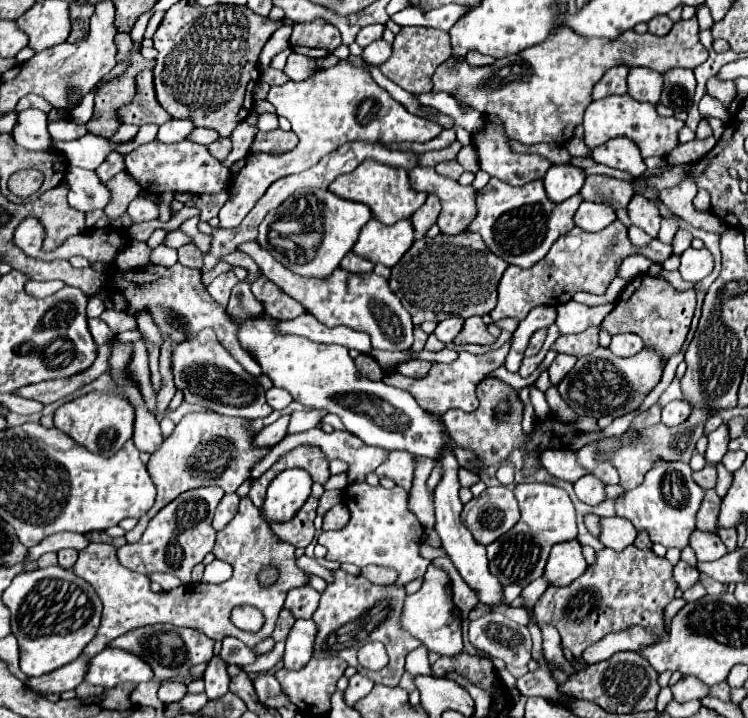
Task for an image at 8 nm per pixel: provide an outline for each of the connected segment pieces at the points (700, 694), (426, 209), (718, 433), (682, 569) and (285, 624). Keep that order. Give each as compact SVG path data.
M682 676L674 686L674 700L678 702L686 702L686 700L702 700L708 696L710 688L706 684L702 684L700 680L696 680L696 676Z
M428 194L428 200L422 204L422 208L412 216L412 226L416 230L416 238L424 238L426 230L436 224L436 218L440 214L440 198L436 194Z
M722 424L718 430L714 430L712 434L708 434L708 450L706 450L706 454L704 454L704 458L706 458L706 464L718 464L720 460L722 460L722 456L728 452L728 442L730 442L730 438L728 438L728 428L726 428L726 424Z
M680 560L676 566L674 566L674 580L678 582L678 588L684 592L688 588L692 588L696 582L698 582L698 576L700 572L696 568L690 568L684 560Z
M282 612L282 614L280 614L280 618L278 618L278 624L276 624L276 628L274 628L272 638L274 638L276 642L286 640L286 636L288 636L290 628L294 626L294 622L296 622L296 618L294 618L290 612Z

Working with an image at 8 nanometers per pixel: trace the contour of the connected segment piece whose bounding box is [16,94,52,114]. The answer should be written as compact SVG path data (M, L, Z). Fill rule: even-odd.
M28 94L28 96L24 96L24 98L18 102L16 112L26 110L26 108L38 108L38 110L42 110L42 112L48 114L48 112L52 110L52 104L48 104L44 98L40 98L40 96L36 96L36 94Z

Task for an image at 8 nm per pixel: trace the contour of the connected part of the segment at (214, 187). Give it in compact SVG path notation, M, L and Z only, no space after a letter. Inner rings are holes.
M152 140L132 150L126 158L126 172L140 184L148 194L164 192L192 192L192 194L216 194L230 184L230 170L224 168L216 158L208 154L208 148L182 140L176 144L164 144Z

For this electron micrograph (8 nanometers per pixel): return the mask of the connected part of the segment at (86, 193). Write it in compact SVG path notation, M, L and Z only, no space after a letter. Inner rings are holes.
M70 166L66 172L66 180L70 182L68 204L72 208L80 212L90 212L96 208L104 208L110 202L110 192L98 180L96 172Z

